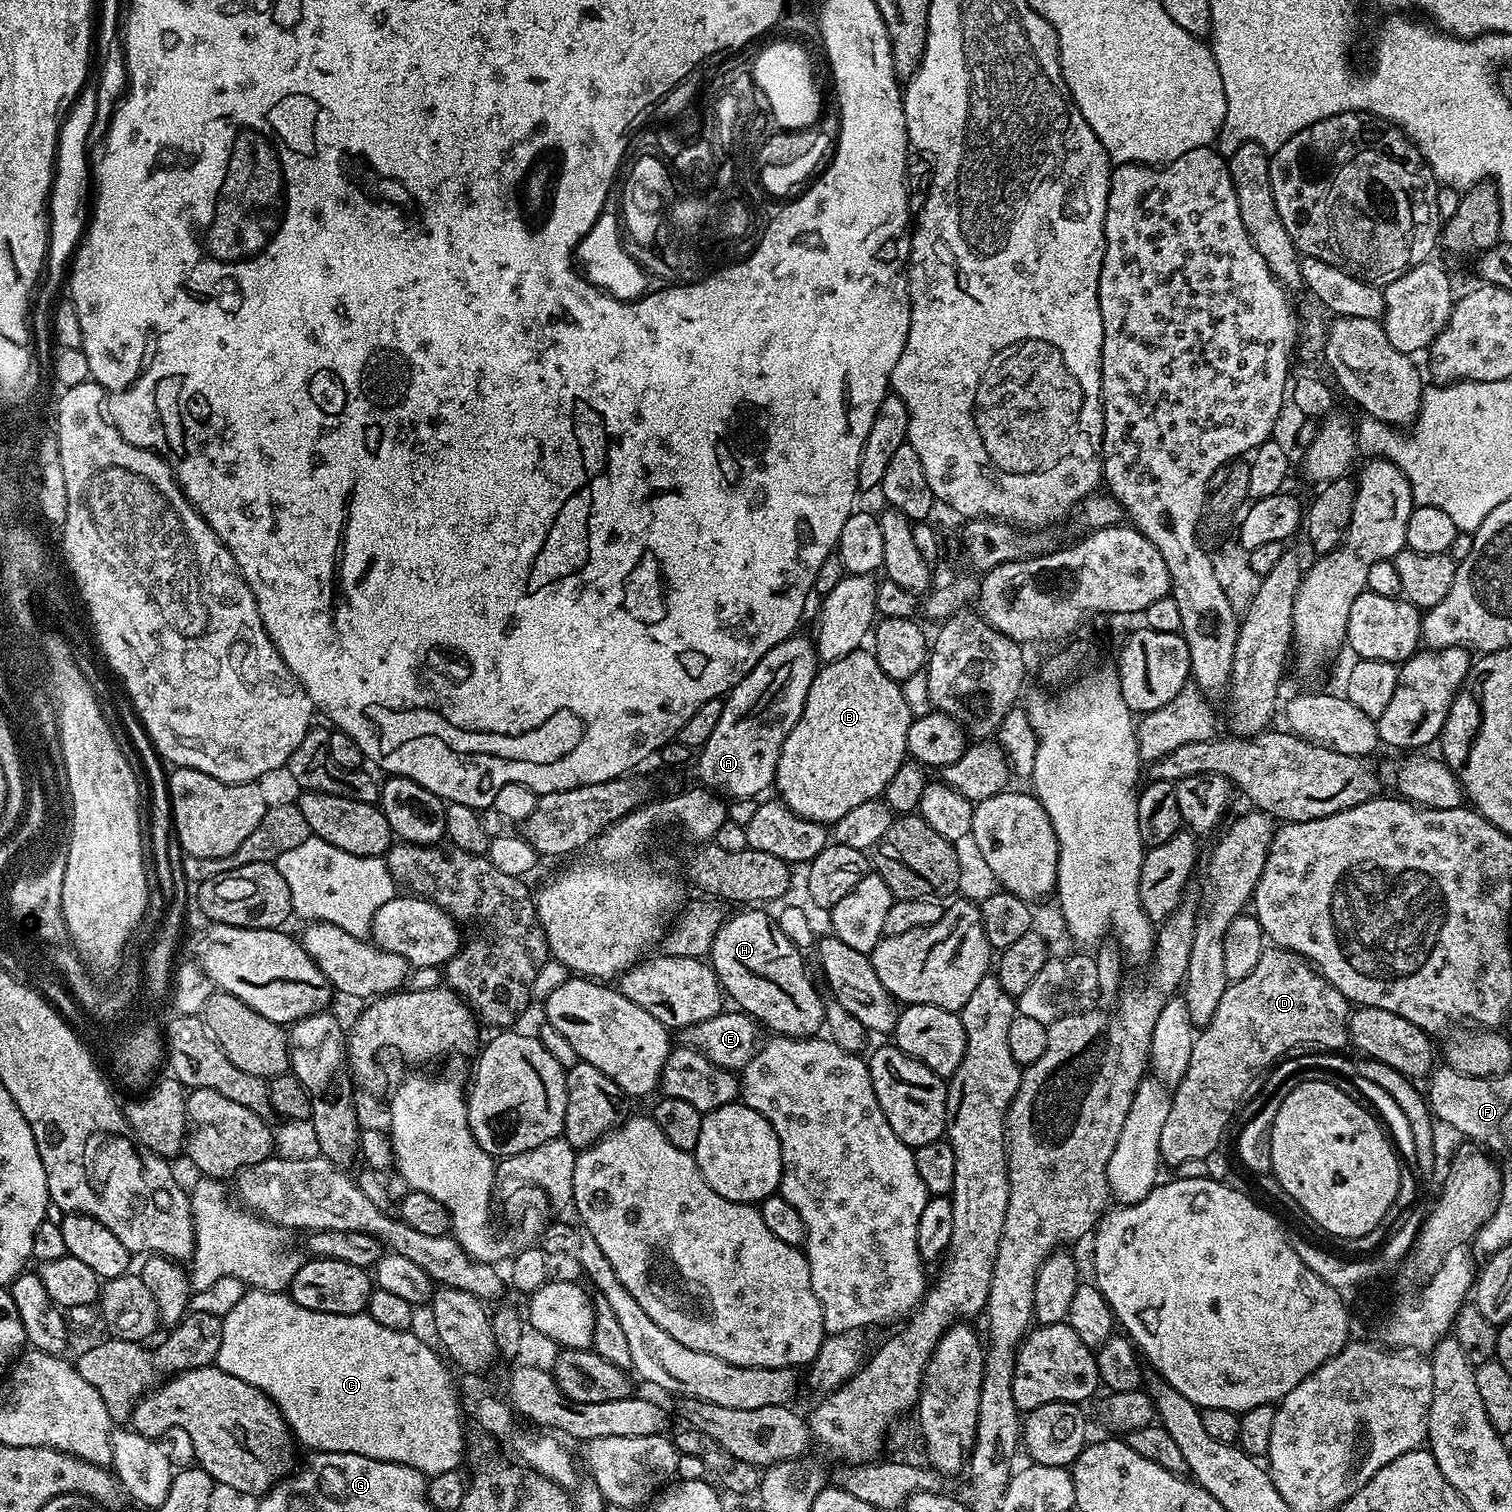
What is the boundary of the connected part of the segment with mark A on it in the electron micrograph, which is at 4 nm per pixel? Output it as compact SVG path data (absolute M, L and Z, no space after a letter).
M793 634L778 646L774 646L774 650L767 652L758 662L758 666L754 666L754 670L750 670L750 674L746 674L746 678L742 678L732 687L731 692L727 693L722 718L718 718L714 734L710 734L710 738L704 747L699 749L697 755L700 757L696 760L696 776L703 787L711 788L713 792L728 798L756 798L760 796L759 792L773 787L778 758L782 754L782 744L801 717L806 694L809 693L818 671L815 643L811 637L800 635Z

